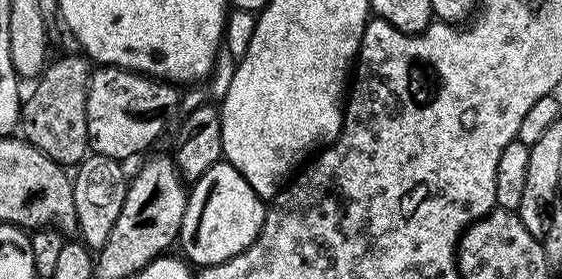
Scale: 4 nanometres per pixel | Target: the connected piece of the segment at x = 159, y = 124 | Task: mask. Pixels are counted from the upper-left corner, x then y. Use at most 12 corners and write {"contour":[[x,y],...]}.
{"contour":[[98,65],[94,154],[141,154],[177,110],[172,82]]}

